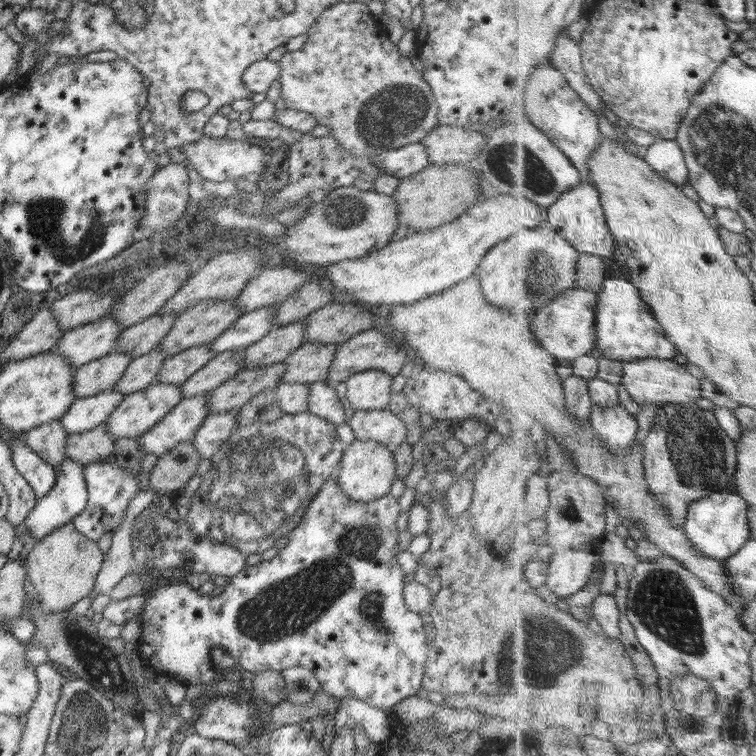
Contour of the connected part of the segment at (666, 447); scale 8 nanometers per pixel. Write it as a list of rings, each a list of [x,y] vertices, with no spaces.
[[[694,402],[660,406],[645,443],[644,466],[650,489],[677,525],[685,526],[690,507],[697,500],[736,484],[737,442],[720,426],[714,412],[702,409]]]

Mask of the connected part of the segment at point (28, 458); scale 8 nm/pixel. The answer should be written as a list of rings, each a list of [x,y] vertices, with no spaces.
[[[18,437],[8,444],[12,451],[12,462],[16,471],[20,473],[38,498],[47,495],[56,486],[56,468],[37,456]]]

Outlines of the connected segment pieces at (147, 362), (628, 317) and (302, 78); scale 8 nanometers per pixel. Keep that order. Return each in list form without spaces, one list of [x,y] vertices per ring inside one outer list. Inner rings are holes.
[[[158,346],[148,354],[134,357],[114,389],[125,395],[144,390],[157,379],[165,358],[165,352]]]
[[[618,276],[610,278],[604,283],[604,290],[599,292],[599,350],[604,356],[623,361],[624,363],[634,362],[635,360],[644,360],[646,358],[659,358],[672,360],[678,356],[679,348],[676,343],[668,336],[666,327],[661,324],[659,317],[655,315],[652,305],[643,297],[643,292],[633,283],[631,279],[627,280]]]
[[[340,2],[339,4],[325,8],[306,33],[307,39],[305,40],[303,49],[294,52],[286,51],[286,54],[278,62],[281,69],[278,78],[281,88],[281,98],[286,102],[286,106],[307,112],[319,124],[328,126],[330,128],[329,134],[337,137],[337,141],[343,150],[345,150],[345,154],[351,154],[352,156],[364,155],[374,158],[393,148],[400,148],[410,143],[420,143],[432,129],[438,128],[440,125],[437,117],[438,107],[430,85],[423,79],[423,73],[415,70],[409,58],[400,54],[398,47],[390,41],[388,31],[380,23],[379,18],[370,13],[367,4]]]

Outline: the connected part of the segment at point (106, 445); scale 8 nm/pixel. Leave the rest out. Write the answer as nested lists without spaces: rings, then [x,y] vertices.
[[[106,423],[90,431],[69,434],[66,442],[66,458],[82,467],[102,462],[112,453],[114,442],[115,438],[106,432]]]

